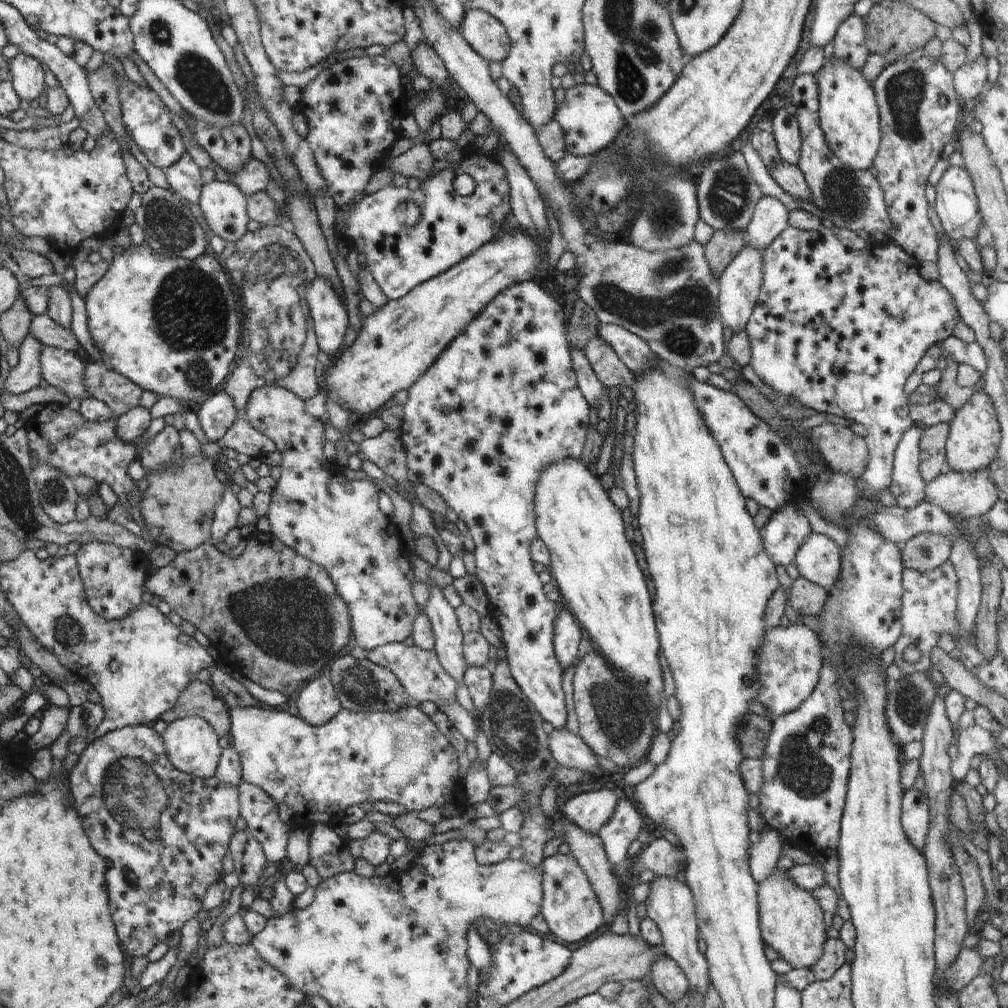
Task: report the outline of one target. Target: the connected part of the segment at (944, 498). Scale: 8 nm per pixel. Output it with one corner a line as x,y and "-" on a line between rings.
989,468
974,472
950,472
941,474
927,483
923,502
943,508
948,516
958,515
968,520
982,519
999,499
996,483
993,483

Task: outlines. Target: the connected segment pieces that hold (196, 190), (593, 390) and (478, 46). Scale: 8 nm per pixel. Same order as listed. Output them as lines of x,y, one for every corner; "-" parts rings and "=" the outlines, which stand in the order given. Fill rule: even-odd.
186,151
180,160
171,167
164,169
171,190
183,198
188,204
199,204
201,190
204,184
200,177
200,167
=
570,343
569,351
580,392
584,395
589,406
598,406
600,398
602,398
603,384
598,380
588,359
579,348
=
480,9
465,11
459,31
487,63
502,62
508,56
512,43
509,34
488,12

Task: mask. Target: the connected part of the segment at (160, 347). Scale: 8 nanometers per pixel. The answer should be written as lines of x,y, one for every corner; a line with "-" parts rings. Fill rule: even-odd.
129,244
129,247
124,249
121,254
114,256
106,274
88,291
84,300
89,330
94,344
102,352
102,358
104,358
102,363
114,369
118,374
129,378
144,391
156,392
158,396
170,397
189,405
196,404
199,407
210,395
218,392
218,386
228,378
235,360
240,356
241,350
244,349
241,344
241,337
244,334
240,326
240,321
242,321
241,303
236,301
236,294
230,286
226,270
222,267
221,258
217,256
204,253
193,259
183,259
178,255
166,256
160,254
160,252
152,250
150,245

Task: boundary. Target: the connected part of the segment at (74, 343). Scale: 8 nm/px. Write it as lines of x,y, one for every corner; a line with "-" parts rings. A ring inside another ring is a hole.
46,314
33,317
29,332
45,346
64,349
73,353
80,350
80,343
71,327
64,328
58,325

